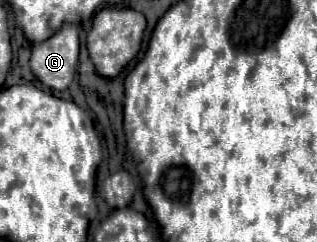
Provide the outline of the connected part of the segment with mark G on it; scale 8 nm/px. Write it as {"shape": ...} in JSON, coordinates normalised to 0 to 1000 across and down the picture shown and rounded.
{"shape":[[[205,99],[155,165],[104,190],[98,289],[129,347],[167,372],[211,372],[237,322],[249,248],[249,124]]]}

